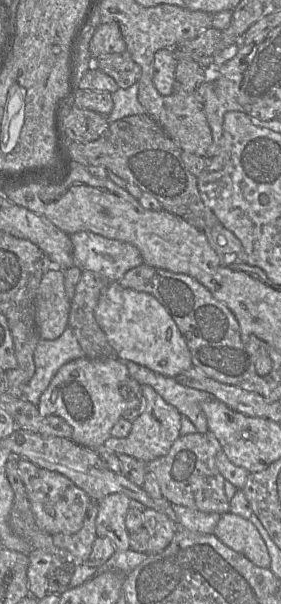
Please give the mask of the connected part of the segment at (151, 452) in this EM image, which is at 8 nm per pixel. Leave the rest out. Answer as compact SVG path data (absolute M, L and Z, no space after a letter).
M141 385L141 393L144 399L144 409L142 413L132 422L132 429L125 438L108 438L101 448L97 449L99 454L116 453L126 454L137 460L149 463L157 458L165 456L173 443L178 439L181 427L181 414L172 405L148 385Z

